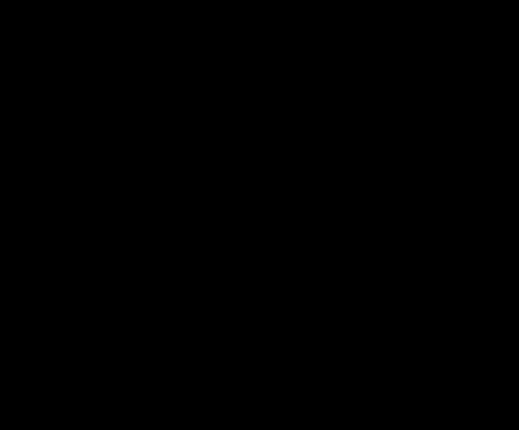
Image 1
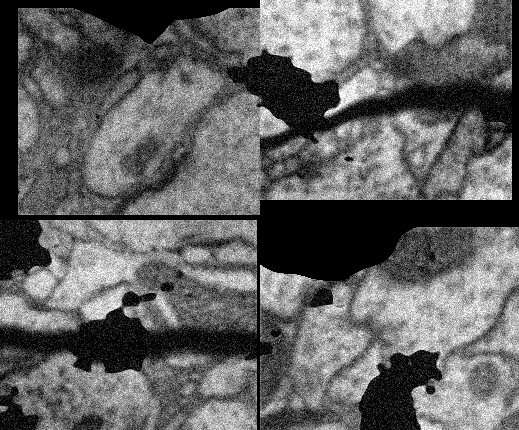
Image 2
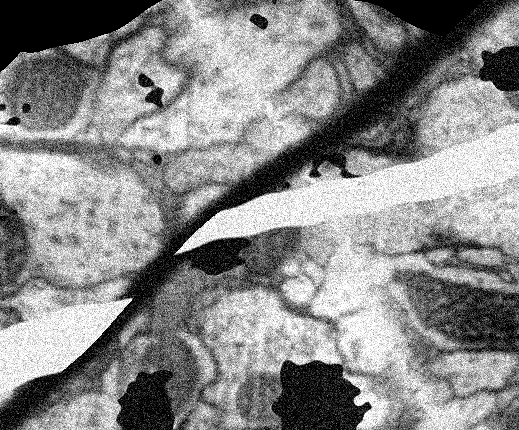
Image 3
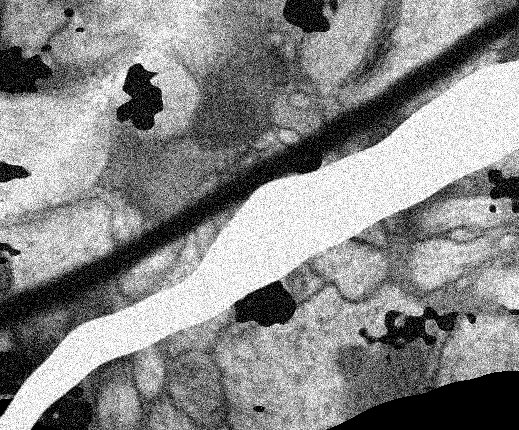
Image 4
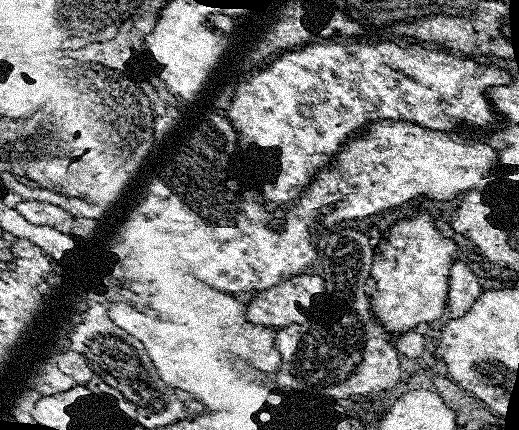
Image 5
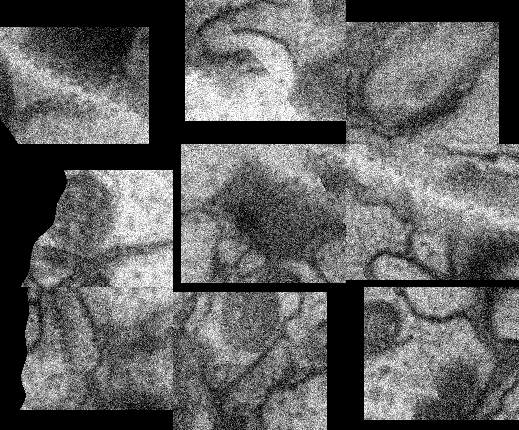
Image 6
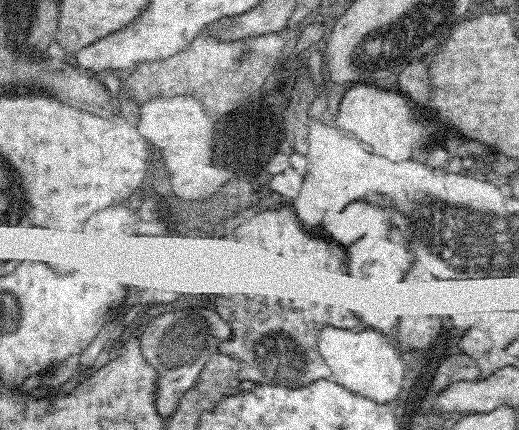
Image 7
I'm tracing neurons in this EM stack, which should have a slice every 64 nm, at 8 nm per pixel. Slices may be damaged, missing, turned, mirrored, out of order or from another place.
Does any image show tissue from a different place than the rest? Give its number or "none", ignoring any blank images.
5

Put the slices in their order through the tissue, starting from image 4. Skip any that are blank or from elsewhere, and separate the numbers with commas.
4, 6, 2, 3, 7

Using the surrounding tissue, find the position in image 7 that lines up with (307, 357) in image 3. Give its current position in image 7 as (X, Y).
(319, 317)

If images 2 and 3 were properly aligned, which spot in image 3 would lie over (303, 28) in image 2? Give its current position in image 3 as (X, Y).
(95, 217)

